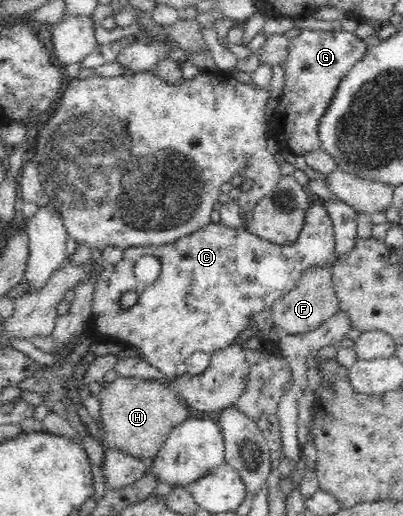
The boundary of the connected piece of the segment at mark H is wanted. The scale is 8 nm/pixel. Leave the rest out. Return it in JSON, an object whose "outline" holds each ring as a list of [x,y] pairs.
{"outline":[[[119,376],[113,382],[103,382],[98,399],[101,405],[101,435],[106,447],[147,462],[156,456],[171,430],[189,418],[189,409],[166,378],[149,380]]]}

